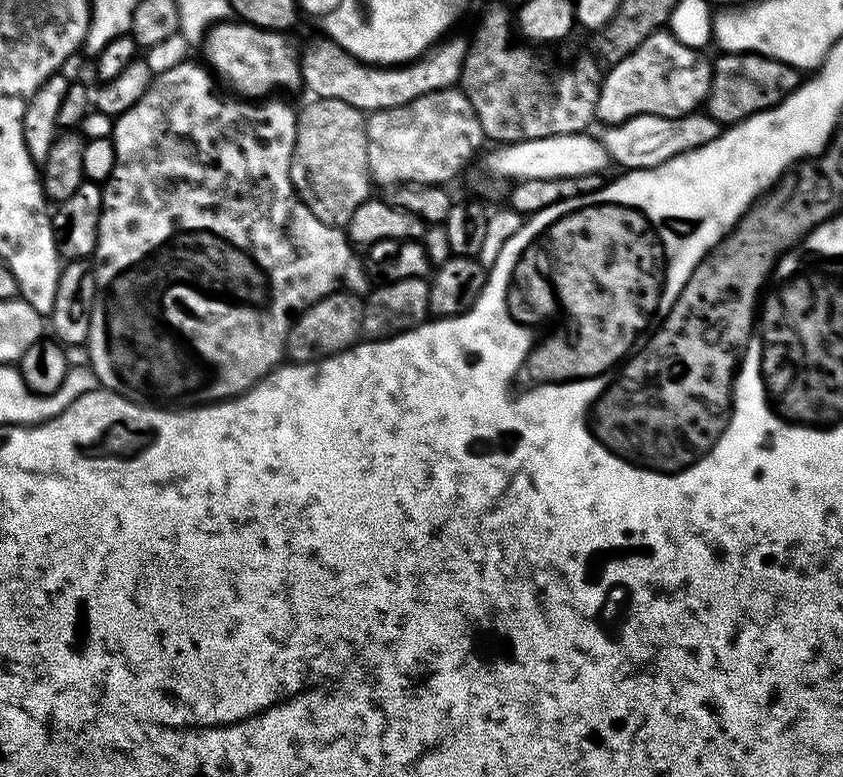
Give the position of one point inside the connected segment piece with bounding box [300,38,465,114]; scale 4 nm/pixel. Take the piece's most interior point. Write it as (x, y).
(329, 71)

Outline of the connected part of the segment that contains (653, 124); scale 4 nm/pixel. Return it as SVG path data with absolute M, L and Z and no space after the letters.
M707 111L687 112L684 116L632 116L624 124L614 124L603 129L602 143L608 152L609 161L613 165L621 164L621 169L635 170L638 168L656 168L665 164L670 158L684 156L690 150L706 146L720 137L722 126Z

